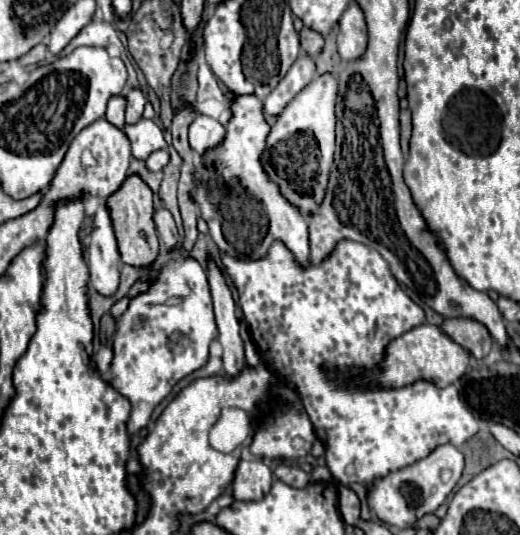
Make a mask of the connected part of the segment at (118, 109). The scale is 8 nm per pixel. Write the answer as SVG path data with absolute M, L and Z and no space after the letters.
M117 95L117 97L113 97L111 101L109 101L109 105L107 105L107 115L105 115L105 119L111 123L111 125L115 125L117 129L123 129L125 127L125 97L123 95Z

